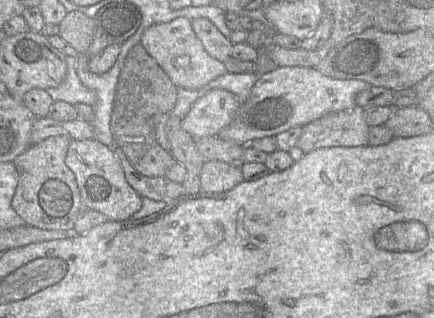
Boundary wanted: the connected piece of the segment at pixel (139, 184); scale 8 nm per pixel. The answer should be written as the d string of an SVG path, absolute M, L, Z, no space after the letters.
M114 147L114 153L124 170L126 180L141 197L148 197L156 201L167 200L165 177L148 177L139 173L131 164L124 152Z

